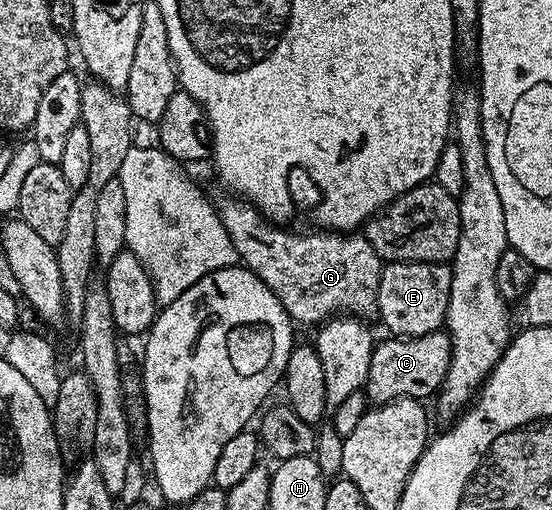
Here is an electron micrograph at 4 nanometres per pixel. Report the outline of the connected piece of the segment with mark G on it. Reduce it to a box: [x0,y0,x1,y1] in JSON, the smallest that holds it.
[219,197,383,325]

